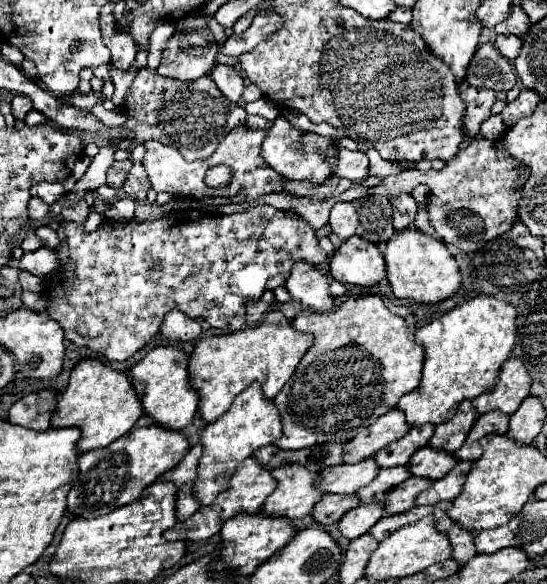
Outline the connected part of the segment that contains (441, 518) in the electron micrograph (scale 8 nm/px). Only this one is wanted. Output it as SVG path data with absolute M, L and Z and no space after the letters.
M441 501L435 505L435 511L433 511L433 519L435 519L435 525L437 525L437 531L439 533L445 533L451 541L451 547L453 547L453 553L451 553L451 559L455 559L457 563L467 563L473 555L475 555L475 545L473 545L473 533L471 531L465 531L461 525L453 523L445 511L449 509L449 501Z

